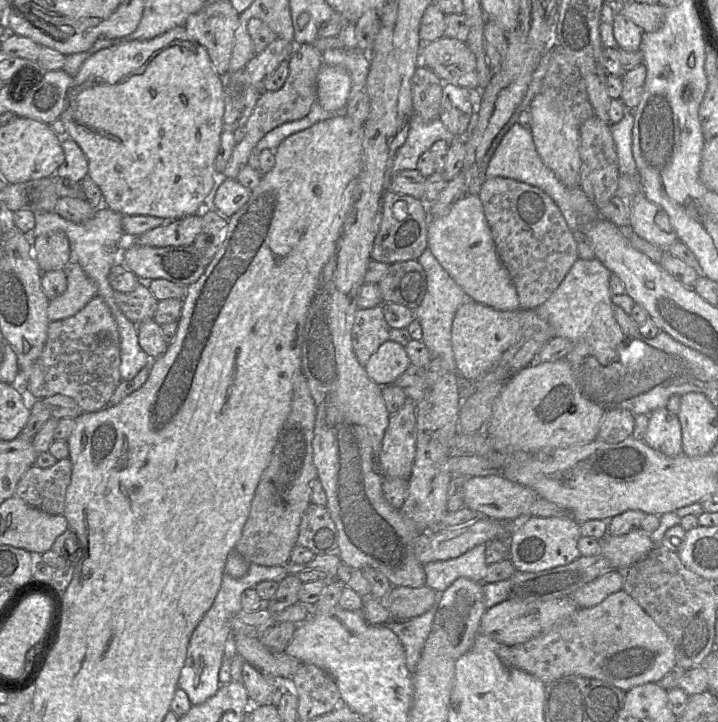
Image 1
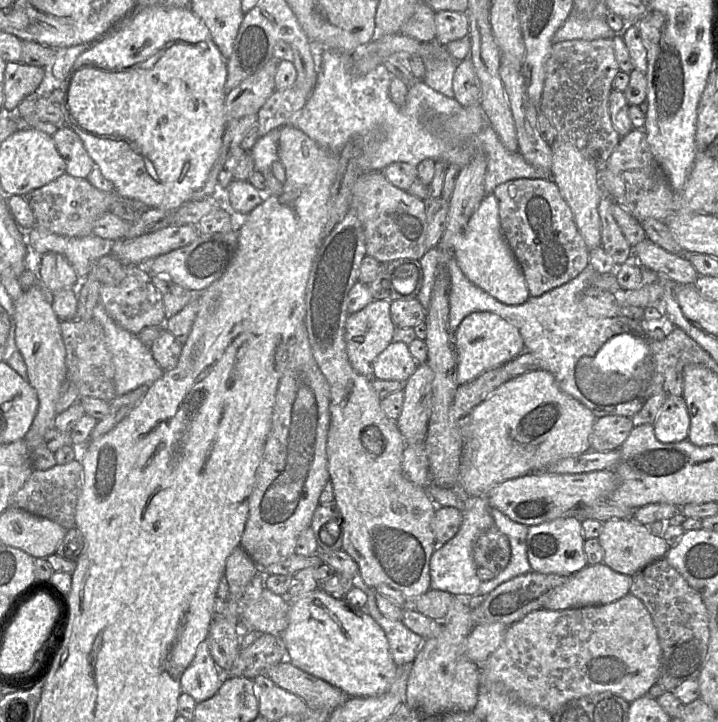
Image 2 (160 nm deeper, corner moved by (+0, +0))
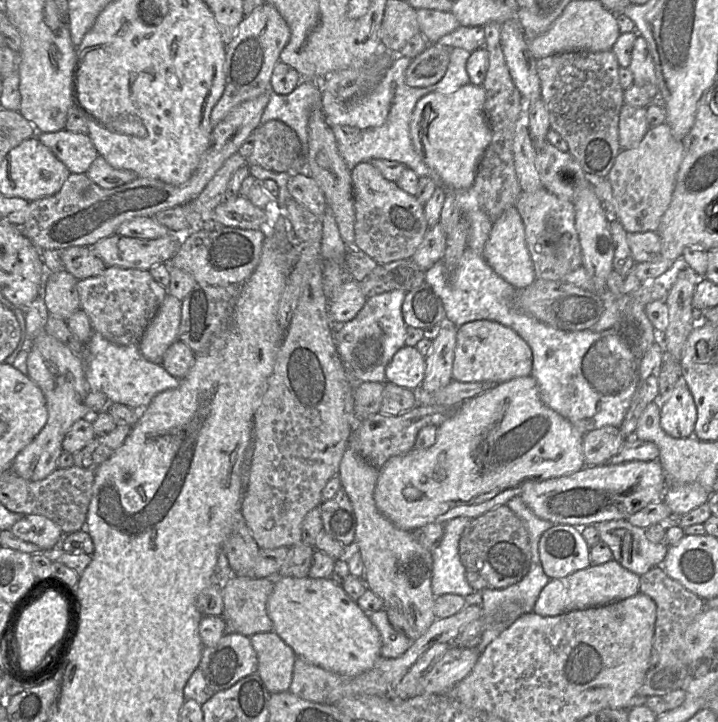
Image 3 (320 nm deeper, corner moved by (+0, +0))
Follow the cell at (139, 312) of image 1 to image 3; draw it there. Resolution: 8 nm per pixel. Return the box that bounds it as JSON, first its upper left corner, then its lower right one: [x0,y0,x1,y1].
[77,267,167,345]

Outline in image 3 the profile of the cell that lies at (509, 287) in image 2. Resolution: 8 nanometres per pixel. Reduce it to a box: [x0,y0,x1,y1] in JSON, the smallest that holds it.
[481,207,536,290]

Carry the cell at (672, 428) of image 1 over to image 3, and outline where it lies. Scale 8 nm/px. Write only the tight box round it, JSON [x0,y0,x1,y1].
[660,382,697,438]

